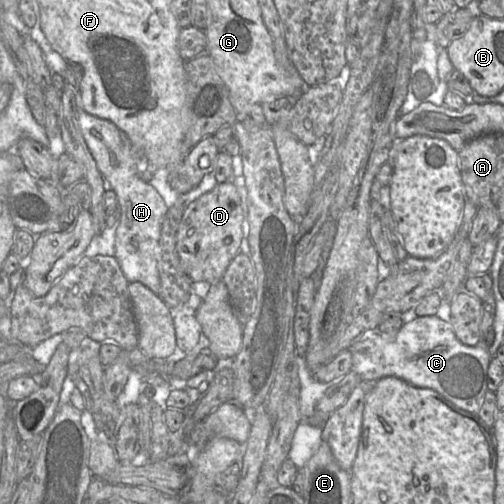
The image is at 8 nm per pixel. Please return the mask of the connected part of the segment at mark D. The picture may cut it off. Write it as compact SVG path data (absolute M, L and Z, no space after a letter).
M235 183L218 184L187 206L177 231L176 249L181 265L193 282L215 284L240 252L245 212Z

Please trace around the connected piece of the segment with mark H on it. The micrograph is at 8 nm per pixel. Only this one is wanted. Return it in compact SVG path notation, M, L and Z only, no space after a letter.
M79 107L77 121L97 168L107 186L117 195L121 215L116 229L115 256L120 268L129 283L140 282L159 294L160 236L169 208L156 189L140 178L136 163L130 154L132 143L123 131L112 122L92 116Z

